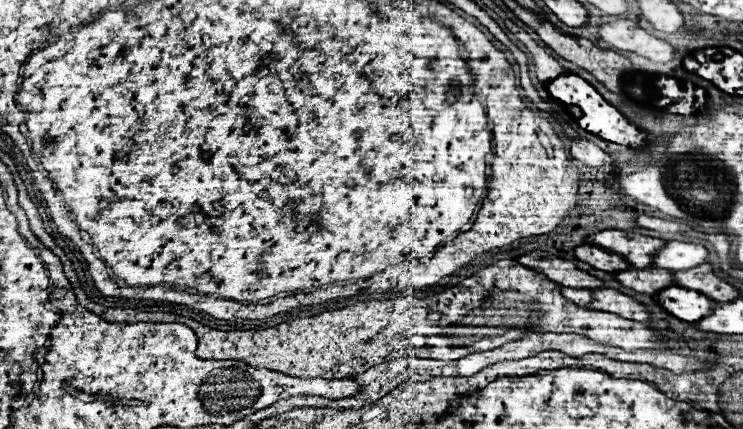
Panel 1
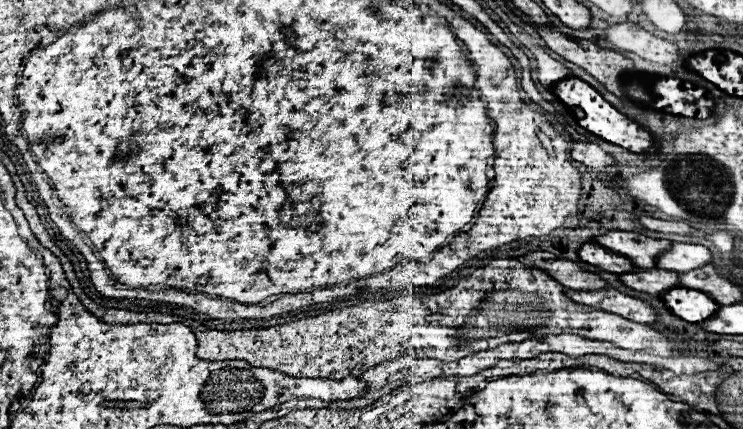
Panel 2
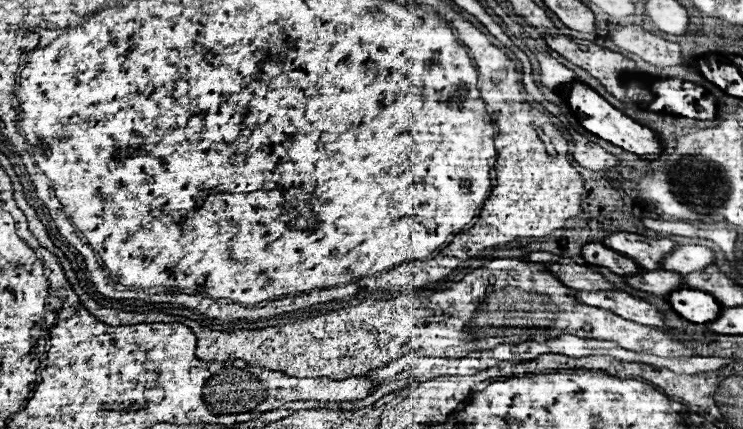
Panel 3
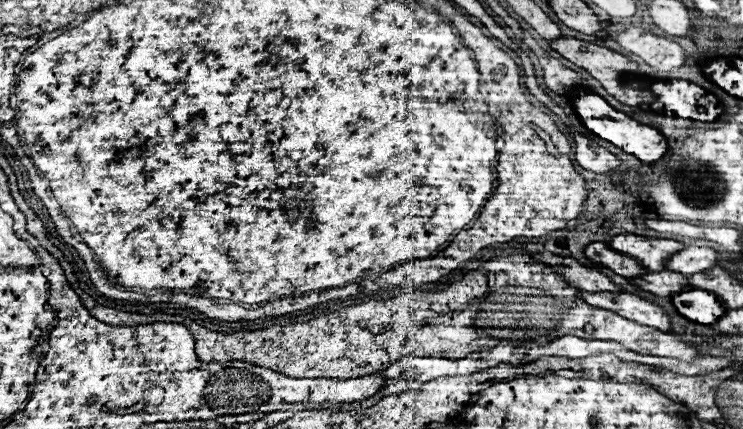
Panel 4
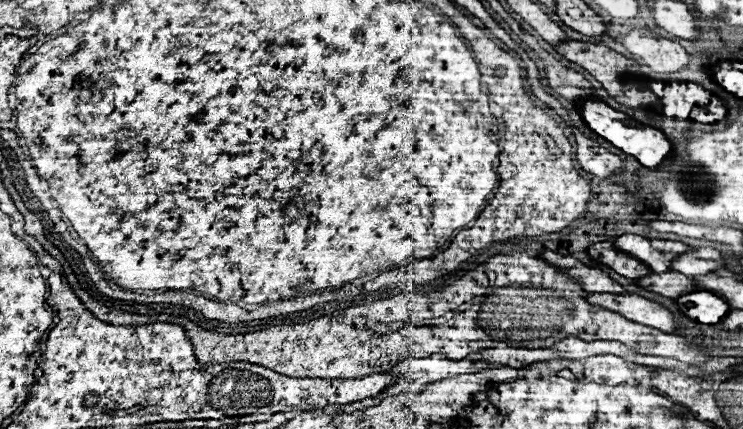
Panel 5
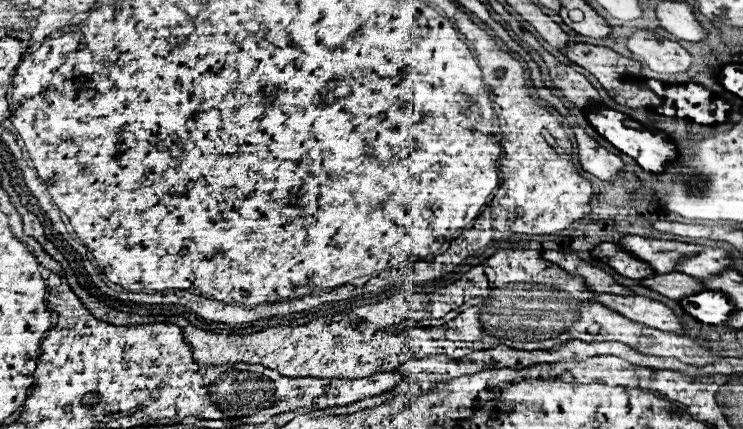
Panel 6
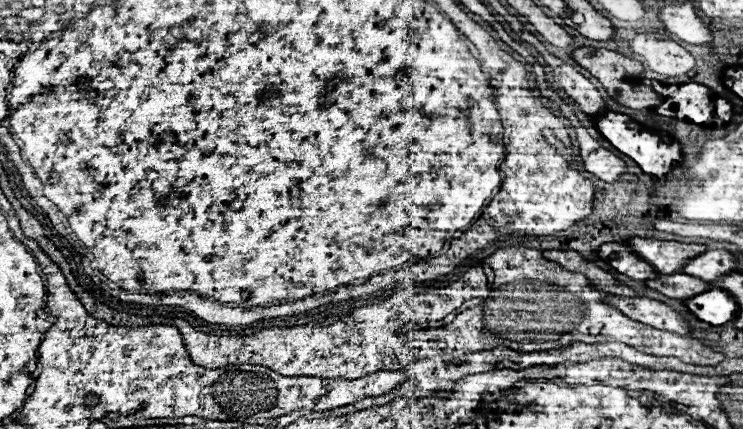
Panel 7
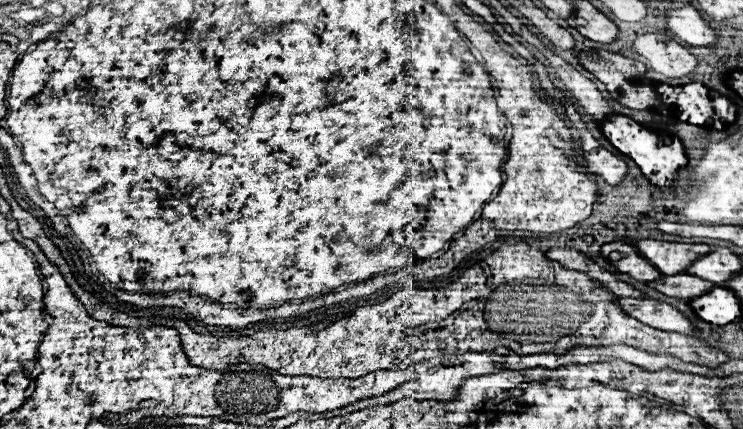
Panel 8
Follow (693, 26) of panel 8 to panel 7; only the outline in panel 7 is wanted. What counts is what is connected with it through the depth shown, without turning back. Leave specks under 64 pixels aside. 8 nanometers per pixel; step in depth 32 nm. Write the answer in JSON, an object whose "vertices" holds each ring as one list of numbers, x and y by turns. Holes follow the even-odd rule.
{"vertices":[[686,2,682,6,664,6,660,10,660,18,668,32,676,34,680,40,688,44,708,44,712,42,712,32,698,18,692,4]]}

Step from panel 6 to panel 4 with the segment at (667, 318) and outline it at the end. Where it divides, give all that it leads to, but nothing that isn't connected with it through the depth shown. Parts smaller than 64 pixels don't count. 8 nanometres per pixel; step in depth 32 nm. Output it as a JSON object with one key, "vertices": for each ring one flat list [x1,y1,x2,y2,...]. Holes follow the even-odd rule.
{"vertices":[[582,292,580,298,590,306,598,306,604,310,612,310,628,320,634,320,642,326,652,326,662,332,670,332,670,316,664,308,654,302,648,302,640,296,626,292]]}

